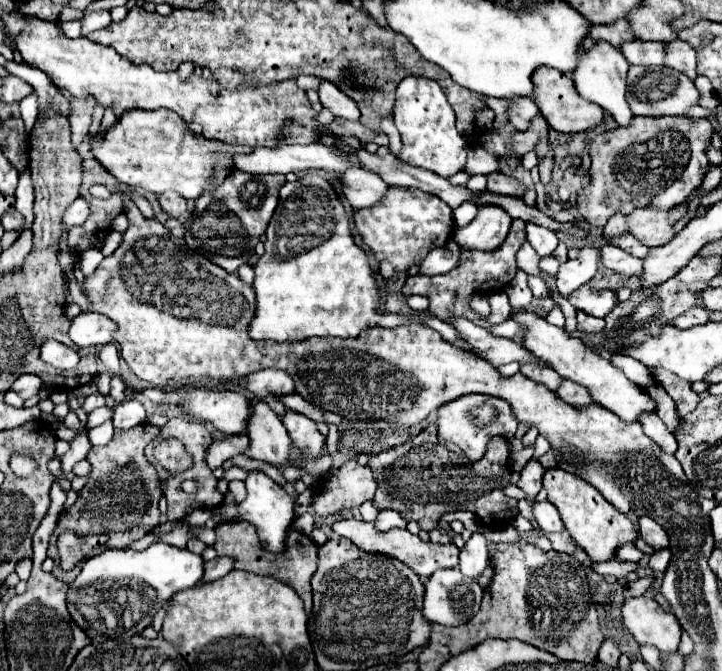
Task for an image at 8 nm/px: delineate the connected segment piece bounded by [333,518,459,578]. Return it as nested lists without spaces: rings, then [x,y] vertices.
[[[343,518],[343,520],[337,520],[333,524],[333,532],[351,540],[355,546],[359,546],[365,552],[387,554],[387,556],[411,566],[411,570],[415,570],[421,578],[429,578],[439,568],[455,568],[459,564],[459,548],[453,542],[449,542],[449,544],[423,542],[419,536],[411,534],[405,528],[395,528],[389,532],[377,532],[371,526],[371,522],[363,522],[363,520],[355,520],[355,518]]]

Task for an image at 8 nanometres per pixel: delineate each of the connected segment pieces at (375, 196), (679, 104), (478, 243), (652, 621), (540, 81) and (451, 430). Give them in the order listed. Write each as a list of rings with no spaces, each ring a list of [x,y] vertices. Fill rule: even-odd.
[[[365,168],[345,170],[341,174],[343,194],[353,208],[369,208],[383,200],[387,192],[387,184],[373,172]]]
[[[629,66],[627,104],[635,116],[681,116],[699,102],[699,92],[693,82],[667,66]]]
[[[483,204],[479,206],[479,212],[471,224],[455,230],[455,238],[459,246],[495,250],[505,240],[511,220],[513,218],[501,206]]]
[[[637,596],[623,604],[623,624],[639,644],[657,646],[659,652],[673,654],[681,642],[681,626],[675,614],[665,612],[653,598]]]
[[[541,66],[539,70],[535,70],[531,80],[533,80],[533,86],[535,86],[535,94],[533,94],[535,104],[539,106],[539,112],[543,114],[543,118],[547,120],[547,124],[553,130],[565,132],[565,134],[575,134],[575,132],[595,128],[597,124],[603,122],[603,108],[583,100],[575,90],[573,80],[569,76],[565,76],[563,72],[555,70],[555,68],[543,68]]]
[[[465,394],[439,406],[437,436],[441,440],[457,444],[471,462],[477,462],[483,458],[485,446],[493,436],[513,438],[515,430],[517,430],[517,420],[513,418],[511,406],[507,406],[507,402],[501,398],[491,398],[485,394]]]

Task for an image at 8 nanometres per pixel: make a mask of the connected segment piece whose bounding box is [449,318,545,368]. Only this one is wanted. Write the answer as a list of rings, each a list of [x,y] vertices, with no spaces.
[[[453,318],[453,320],[449,320],[449,324],[455,328],[457,336],[471,346],[471,350],[475,354],[479,354],[481,358],[491,362],[495,368],[509,364],[509,362],[525,364],[529,360],[539,366],[545,366],[541,360],[531,356],[519,342],[509,340],[509,338],[495,338],[485,328],[473,324],[467,318]]]

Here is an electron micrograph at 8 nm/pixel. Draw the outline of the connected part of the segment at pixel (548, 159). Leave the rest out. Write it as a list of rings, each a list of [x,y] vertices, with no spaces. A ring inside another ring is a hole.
[[[549,148],[547,154],[539,162],[540,181],[543,184],[549,184],[551,182],[551,170],[553,170],[553,150]]]

